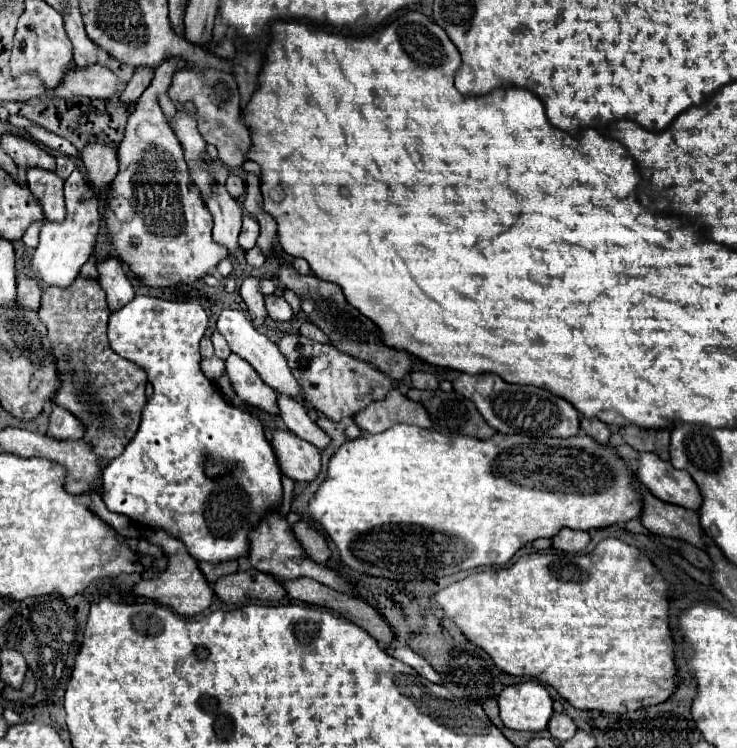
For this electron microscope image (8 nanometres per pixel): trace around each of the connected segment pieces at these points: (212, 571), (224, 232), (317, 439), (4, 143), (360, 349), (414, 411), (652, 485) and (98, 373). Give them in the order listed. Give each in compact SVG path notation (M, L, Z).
M231 560L231 562L217 562L217 564L213 564L213 562L201 562L199 568L201 568L201 572L205 574L205 578L213 584L217 578L235 572L235 570L239 568L239 562L237 562L237 560Z
M215 162L205 164L205 168L213 176L213 184L215 184L211 196L207 198L207 208L213 214L213 240L229 248L229 252L235 252L239 248L237 236L241 230L243 208L225 190L225 180L229 178L231 170Z
M279 394L279 408L281 408L281 418L283 418L285 426L295 436L313 444L319 450L325 450L329 446L331 438L315 422L311 422L311 418L307 416L307 408L303 404L291 400L289 396Z
M5 132L1 136L1 148L13 158L13 162L17 166L23 168L45 168L45 170L55 170L55 156L51 156L49 152L45 152L41 146L37 146L31 140L23 140L15 134Z
M279 258L281 266L277 270L277 278L279 282L287 288L287 290L293 290L297 292L297 296L301 298L301 308L303 312L307 314L309 322L313 322L315 326L319 326L331 340L331 344L349 354L349 356L355 356L359 360L365 360L365 362L371 362L375 368L379 368L381 372L385 372L389 378L393 380L401 380L409 368L411 368L411 360L409 360L409 354L403 352L403 350L395 350L395 348L389 348L381 342L381 334L379 334L379 328L375 328L375 324L363 316L357 308L353 308L341 288L337 284L331 284L331 282L323 282L319 280L317 276L309 274L309 276L303 276L303 274L297 274L297 270L291 266L291 264L285 264L281 258Z
M393 388L385 400L377 400L369 404L369 408L353 418L355 424L369 432L369 434L379 434L391 428L393 424L415 424L419 428L431 428L431 418L427 410L419 404L403 396L397 388Z
M641 454L635 474L659 500L687 510L701 508L701 492L689 472L673 468L671 462L661 460L657 454Z
M79 274L75 282L67 288L45 288L41 296L39 316L47 324L49 340L53 344L53 356L57 362L59 378L61 378L61 390L55 394L55 404L73 412L87 428L85 440L93 446L93 452L105 460L117 458L125 446L133 440L135 432L141 424L141 412L145 408L145 386L147 386L147 374L133 362L123 360L117 356L107 340L107 320L111 316L111 310L107 306L107 296L97 280L87 278Z

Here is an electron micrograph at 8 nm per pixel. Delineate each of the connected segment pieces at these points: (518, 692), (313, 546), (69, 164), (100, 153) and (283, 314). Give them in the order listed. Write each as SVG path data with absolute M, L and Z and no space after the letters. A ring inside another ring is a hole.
M525 680L501 692L499 710L507 728L541 732L553 714L553 700L541 682Z
M297 522L293 526L293 532L295 532L297 540L303 544L303 548L307 548L307 556L309 558L313 558L319 564L325 564L329 560L331 550L327 546L325 536L317 528L313 528L307 522Z
M57 156L57 174L65 180L71 172L75 170L75 164L73 164L73 160L69 158L69 156Z
M97 138L83 148L81 160L87 168L87 178L93 182L93 188L101 192L107 190L107 182L111 182L117 174L117 148Z
M271 294L271 296L265 296L265 308L269 312L269 318L279 322L279 320L291 320L293 318L293 312L291 312L291 306L277 294Z

